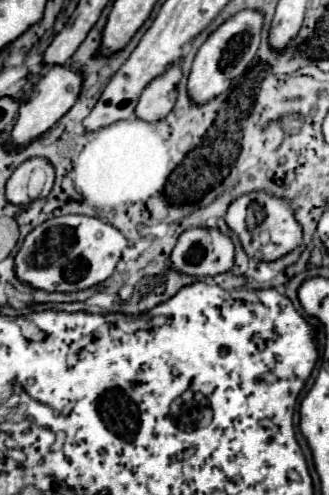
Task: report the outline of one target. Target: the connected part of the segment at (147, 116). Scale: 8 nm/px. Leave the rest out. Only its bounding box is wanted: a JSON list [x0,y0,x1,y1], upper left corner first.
[136,63,182,121]

